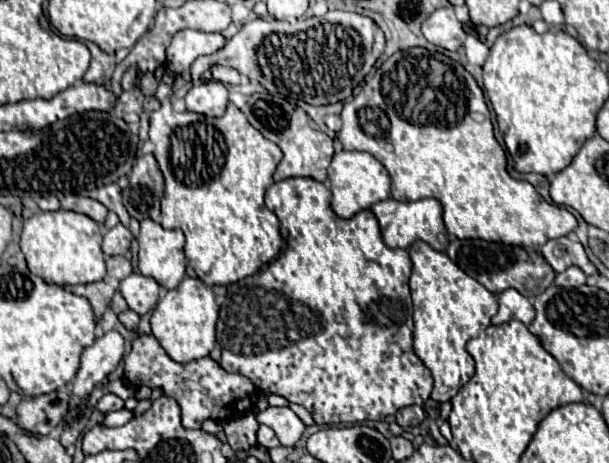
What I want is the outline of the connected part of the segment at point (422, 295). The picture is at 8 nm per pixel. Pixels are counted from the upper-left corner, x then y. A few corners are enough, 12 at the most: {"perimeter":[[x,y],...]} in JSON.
{"perimeter":[[425,242],[409,248],[413,349],[449,402],[497,294]]}

